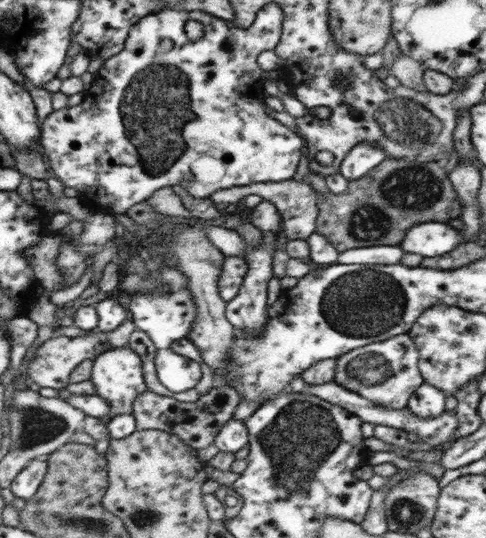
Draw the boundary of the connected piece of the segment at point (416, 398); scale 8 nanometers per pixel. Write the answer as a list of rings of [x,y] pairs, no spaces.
[[[424,382],[411,395],[407,408],[417,417],[437,417],[447,412],[445,400],[447,400],[445,391]]]

